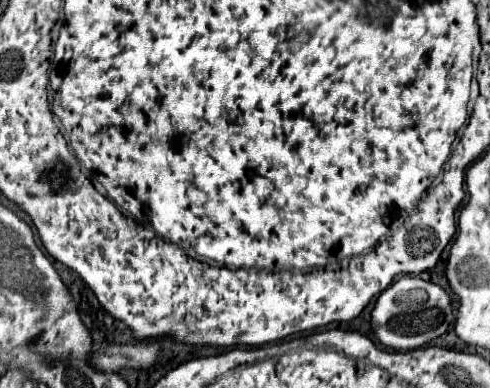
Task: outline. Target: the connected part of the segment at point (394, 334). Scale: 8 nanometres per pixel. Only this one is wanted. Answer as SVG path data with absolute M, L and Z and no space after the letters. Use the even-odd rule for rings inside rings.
M403 276L395 280L387 290L379 294L377 304L371 312L371 326L379 342L393 350L415 350L423 344L429 344L431 340L443 336L453 320L455 314L449 294L441 286L427 282L419 276ZM407 316L409 316L409 326L407 326Z

